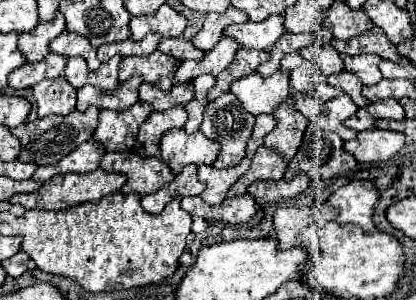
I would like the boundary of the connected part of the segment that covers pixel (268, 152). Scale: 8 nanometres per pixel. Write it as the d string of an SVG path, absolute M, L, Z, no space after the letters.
M261 145L257 149L257 153L253 155L249 171L245 175L241 175L237 179L237 183L229 189L227 199L235 199L235 197L247 193L247 187L255 181L279 181L283 177L285 169L287 169L287 163L283 161L283 157L277 155L273 149Z

